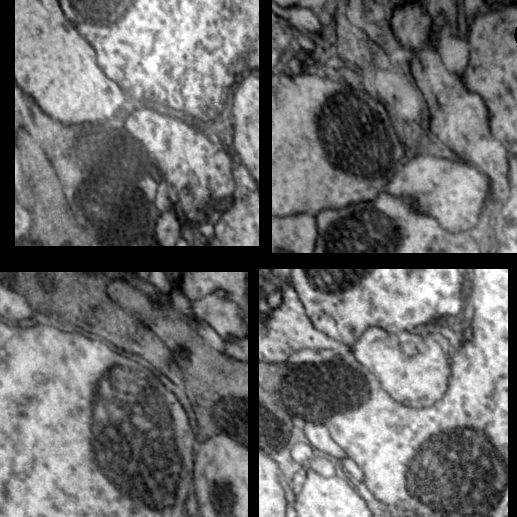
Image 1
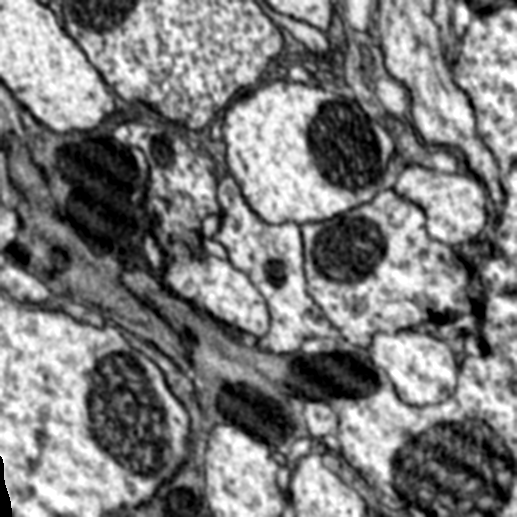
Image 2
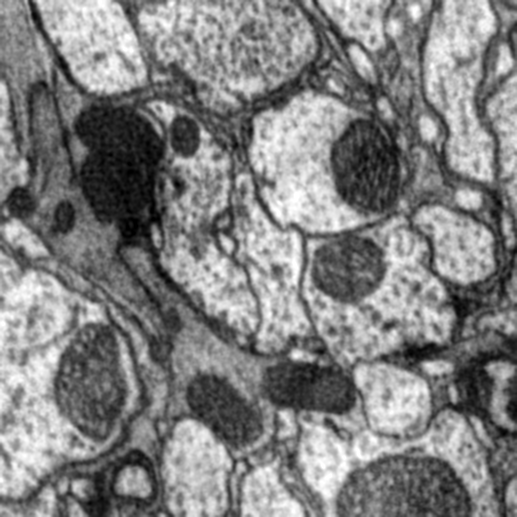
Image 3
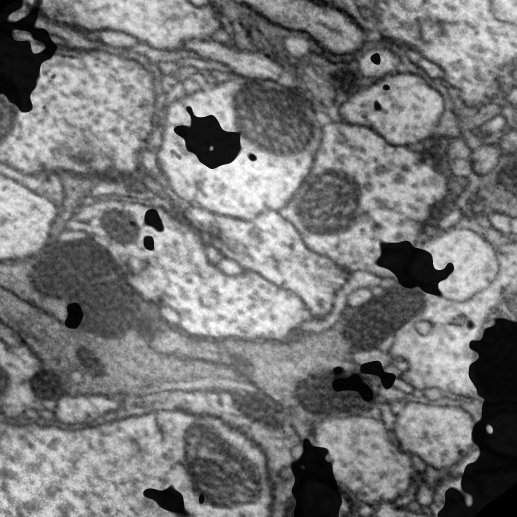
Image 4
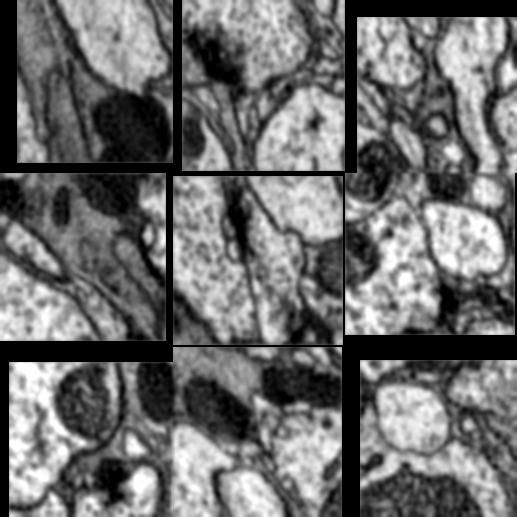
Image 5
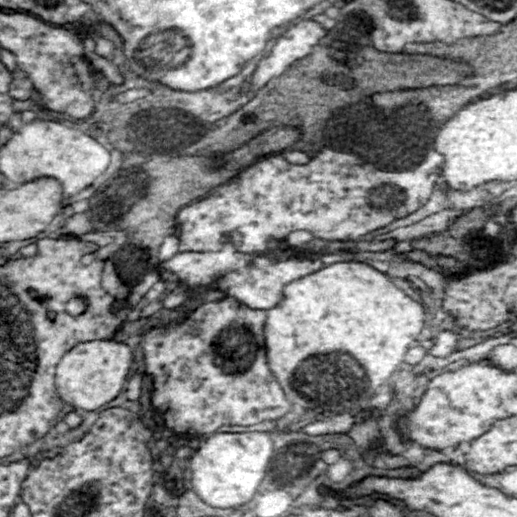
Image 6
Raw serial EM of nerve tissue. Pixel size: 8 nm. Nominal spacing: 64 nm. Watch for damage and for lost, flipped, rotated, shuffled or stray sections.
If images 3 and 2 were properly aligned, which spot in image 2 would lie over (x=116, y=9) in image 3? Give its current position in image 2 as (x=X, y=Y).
(x=68, y=43)

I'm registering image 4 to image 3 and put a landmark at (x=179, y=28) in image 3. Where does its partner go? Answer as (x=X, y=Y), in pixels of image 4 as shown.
(x=41, y=149)

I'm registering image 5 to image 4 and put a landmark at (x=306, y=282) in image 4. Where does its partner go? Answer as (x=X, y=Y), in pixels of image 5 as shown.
(x=274, y=311)

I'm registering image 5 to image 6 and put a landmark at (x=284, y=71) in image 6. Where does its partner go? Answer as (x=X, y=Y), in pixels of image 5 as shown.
(x=62, y=260)

